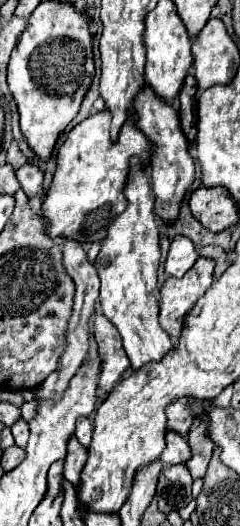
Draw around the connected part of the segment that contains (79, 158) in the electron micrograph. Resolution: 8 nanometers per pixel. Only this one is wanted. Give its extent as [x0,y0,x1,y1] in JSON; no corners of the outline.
[41,111,151,243]

